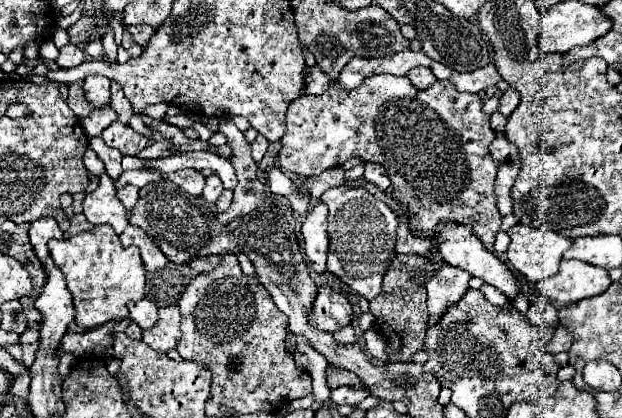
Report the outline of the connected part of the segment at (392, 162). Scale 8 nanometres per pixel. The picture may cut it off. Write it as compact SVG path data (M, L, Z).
M370 75L356 89L342 89L338 83L332 81L330 89L324 95L320 97L300 95L296 101L292 101L286 113L286 133L278 161L282 169L300 177L314 177L330 167L346 163L352 157L384 165L384 169L388 171L388 179L392 183L394 197L408 209L412 227L410 233L414 237L430 239L432 243L430 255L424 255L426 265L422 269L412 271L412 279L426 285L428 313L430 313L428 327L432 327L452 305L456 305L456 301L464 297L470 281L470 275L466 271L446 265L444 259L440 257L438 221L470 225L474 235L484 243L488 251L494 253L496 231L500 229L502 217L496 209L496 195L494 195L496 161L488 153L488 145L492 143L492 139L494 131L490 129L490 115L482 111L480 95L460 93L450 81L436 81L430 89L416 91L408 81L408 77Z

